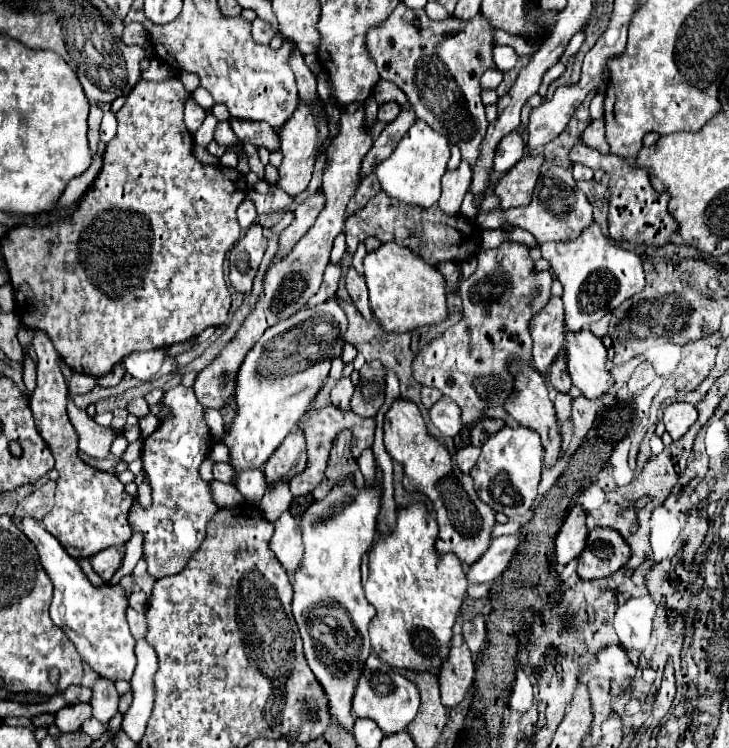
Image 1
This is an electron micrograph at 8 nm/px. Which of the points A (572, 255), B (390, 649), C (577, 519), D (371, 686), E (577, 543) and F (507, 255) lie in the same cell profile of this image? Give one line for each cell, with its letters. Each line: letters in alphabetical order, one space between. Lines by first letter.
A
B
C E
D
F

